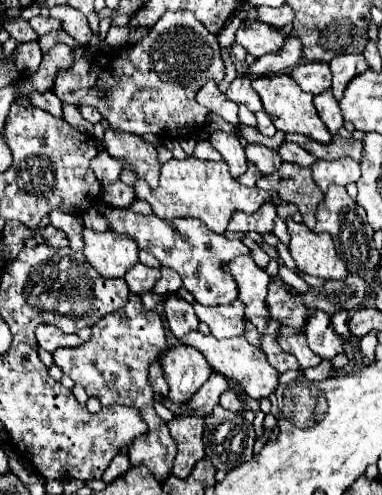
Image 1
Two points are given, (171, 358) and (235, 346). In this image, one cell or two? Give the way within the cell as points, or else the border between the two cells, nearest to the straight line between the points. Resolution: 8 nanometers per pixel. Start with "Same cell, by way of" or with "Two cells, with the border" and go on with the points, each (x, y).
Two cells, with the border (179, 344), (183, 344), (183, 346), (188, 347), (194, 347), (194, 349), (197, 349), (208, 360), (208, 363), (213, 367), (213, 370)

